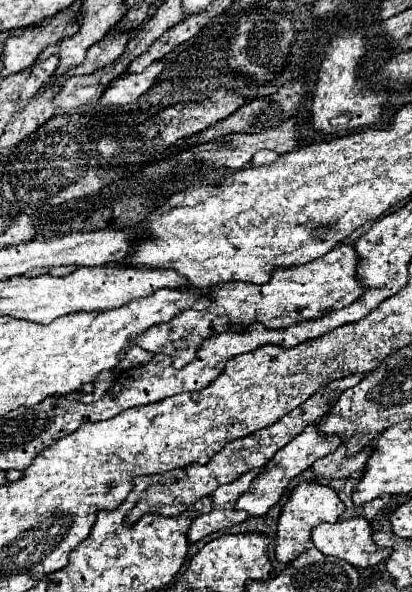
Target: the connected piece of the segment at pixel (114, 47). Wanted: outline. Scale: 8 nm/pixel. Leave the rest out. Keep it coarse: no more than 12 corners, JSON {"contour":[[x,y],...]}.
{"contour":[[130,31],[114,33],[90,47],[84,73],[106,67],[126,49]]}

